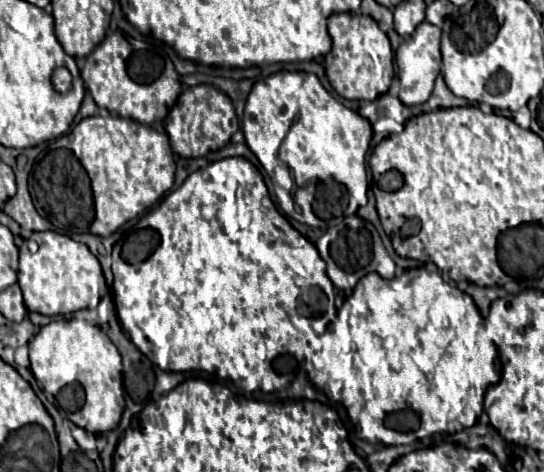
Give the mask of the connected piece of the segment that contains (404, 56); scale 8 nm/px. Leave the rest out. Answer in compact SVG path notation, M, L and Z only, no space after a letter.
M423 21L415 33L411 35L409 41L403 41L401 47L395 53L397 59L397 67L399 67L399 83L401 83L401 91L399 91L399 99L401 103L405 103L407 107L417 107L423 105L435 85L435 79L439 75L439 67L441 67L441 51L439 51L439 39L441 39L441 29L431 25L429 21Z

